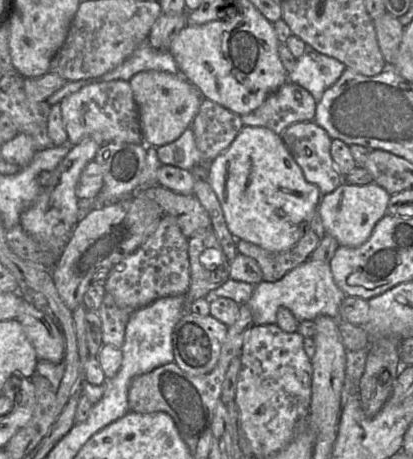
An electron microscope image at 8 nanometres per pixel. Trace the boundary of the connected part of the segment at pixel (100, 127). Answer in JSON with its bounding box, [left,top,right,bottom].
[60,80,143,146]

